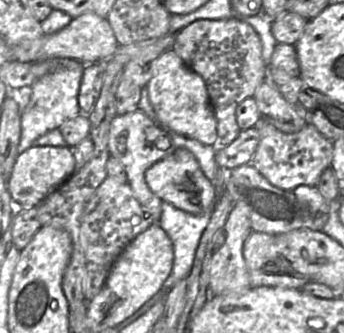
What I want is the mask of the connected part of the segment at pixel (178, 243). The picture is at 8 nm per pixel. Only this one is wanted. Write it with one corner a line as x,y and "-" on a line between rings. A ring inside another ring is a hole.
162,202
158,224
170,237
174,248
173,268
163,288
170,291
181,279
187,278
193,266
196,250
212,212
191,214

